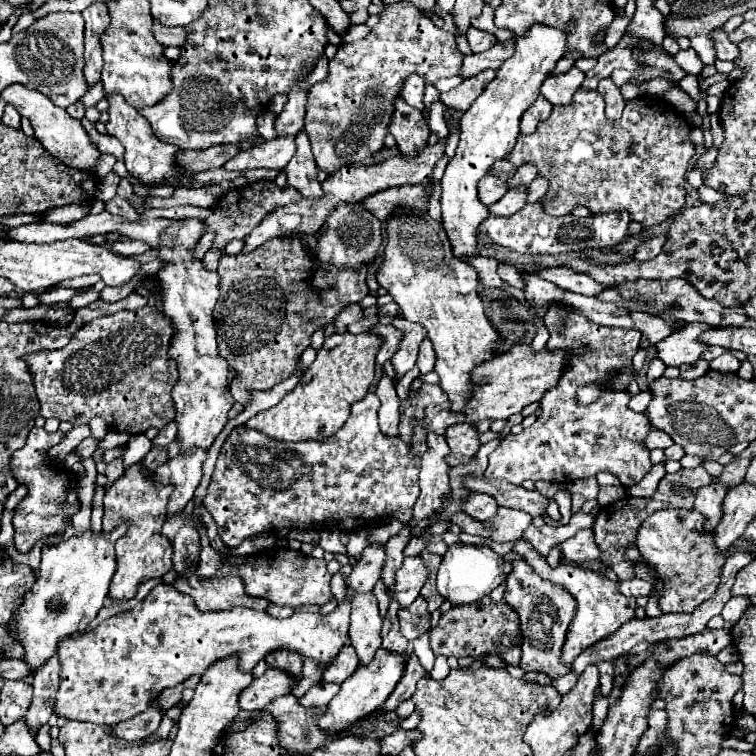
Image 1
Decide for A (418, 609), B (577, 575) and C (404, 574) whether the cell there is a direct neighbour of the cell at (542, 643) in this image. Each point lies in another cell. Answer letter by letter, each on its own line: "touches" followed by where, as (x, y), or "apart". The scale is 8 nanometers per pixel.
A: apart
B: touches (573, 613)
C: apart

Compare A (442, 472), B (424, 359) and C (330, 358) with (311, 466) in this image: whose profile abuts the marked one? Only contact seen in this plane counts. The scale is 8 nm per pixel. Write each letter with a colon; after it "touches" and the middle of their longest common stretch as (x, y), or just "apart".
A: touches (419, 493)
B: apart
C: touches (308, 440)

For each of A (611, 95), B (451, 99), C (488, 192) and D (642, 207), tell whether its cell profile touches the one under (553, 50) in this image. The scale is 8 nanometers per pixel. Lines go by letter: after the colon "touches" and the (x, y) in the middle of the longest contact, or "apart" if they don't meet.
A: apart
B: touches (482, 92)
C: touches (478, 194)
D: touches (514, 145)

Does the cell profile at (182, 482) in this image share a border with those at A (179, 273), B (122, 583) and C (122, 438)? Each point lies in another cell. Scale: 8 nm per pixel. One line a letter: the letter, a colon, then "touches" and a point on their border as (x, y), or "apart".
A: touches (193, 447)
B: touches (170, 494)
C: apart

